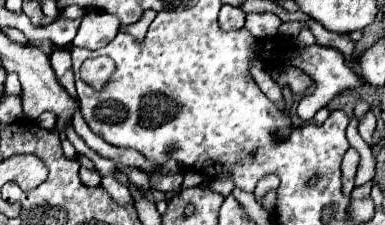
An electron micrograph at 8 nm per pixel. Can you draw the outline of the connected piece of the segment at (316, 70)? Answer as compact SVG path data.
M317 44L309 46L309 48L297 48L285 58L285 64L291 64L291 66L305 70L315 80L315 90L311 94L303 96L303 100L297 106L297 114L301 114L301 120L311 120L315 116L315 112L319 108L323 108L325 104L329 104L335 96L339 96L347 90L359 90L363 86L361 76L349 64L345 64L345 56L335 48L317 46Z

